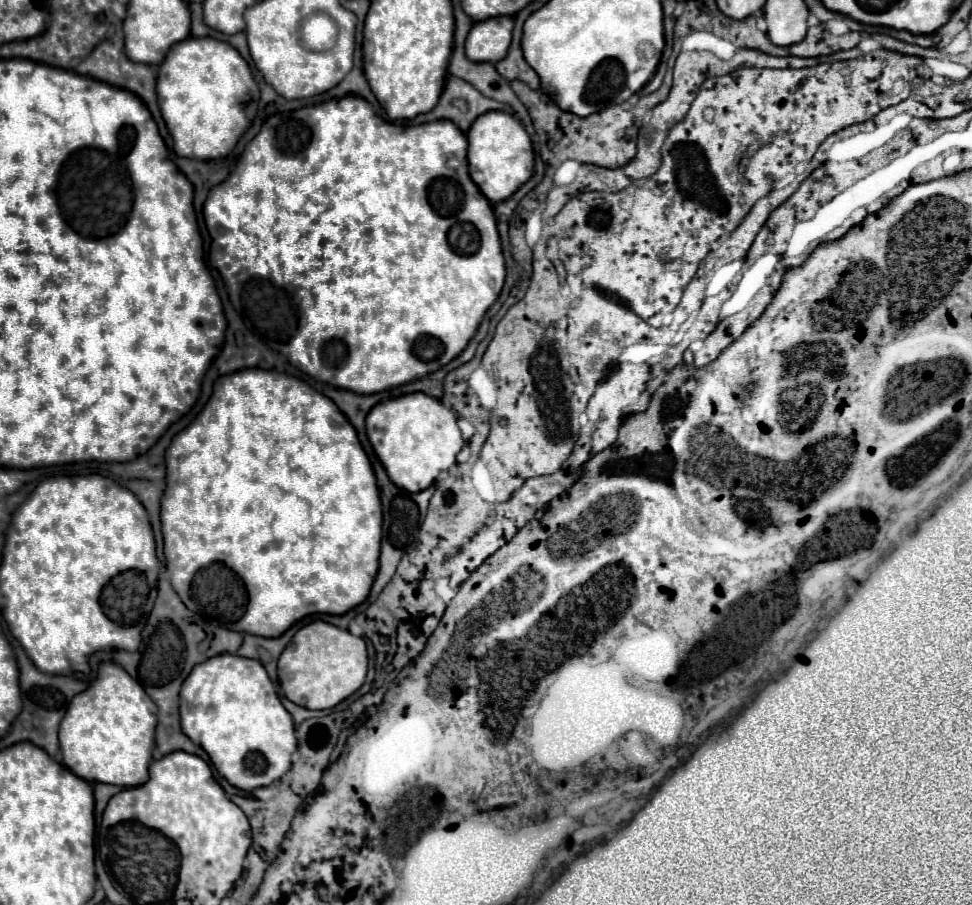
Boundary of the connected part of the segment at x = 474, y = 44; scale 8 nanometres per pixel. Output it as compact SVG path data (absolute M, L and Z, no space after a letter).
M492 17L474 23L466 39L466 55L470 61L498 63L506 57L512 41L514 19L512 17Z

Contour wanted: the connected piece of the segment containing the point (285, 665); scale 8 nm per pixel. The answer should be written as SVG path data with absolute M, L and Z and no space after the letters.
M324 621L302 627L278 661L278 677L284 695L306 709L330 709L362 687L368 673L368 651L362 637Z

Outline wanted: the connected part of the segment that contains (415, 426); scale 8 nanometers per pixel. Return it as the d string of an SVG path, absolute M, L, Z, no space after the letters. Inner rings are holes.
M410 393L378 403L366 417L366 431L392 483L410 493L428 489L440 471L448 471L456 463L456 455L464 447L454 411L424 393Z

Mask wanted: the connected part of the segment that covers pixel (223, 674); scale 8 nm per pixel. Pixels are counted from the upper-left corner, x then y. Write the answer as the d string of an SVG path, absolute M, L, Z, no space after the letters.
M224 653L212 657L210 661L204 661L202 665L196 665L194 673L190 673L180 691L180 719L182 731L208 753L216 771L230 785L242 791L254 791L258 787L274 783L292 765L292 753L296 751L294 721L280 703L276 687L260 661Z

